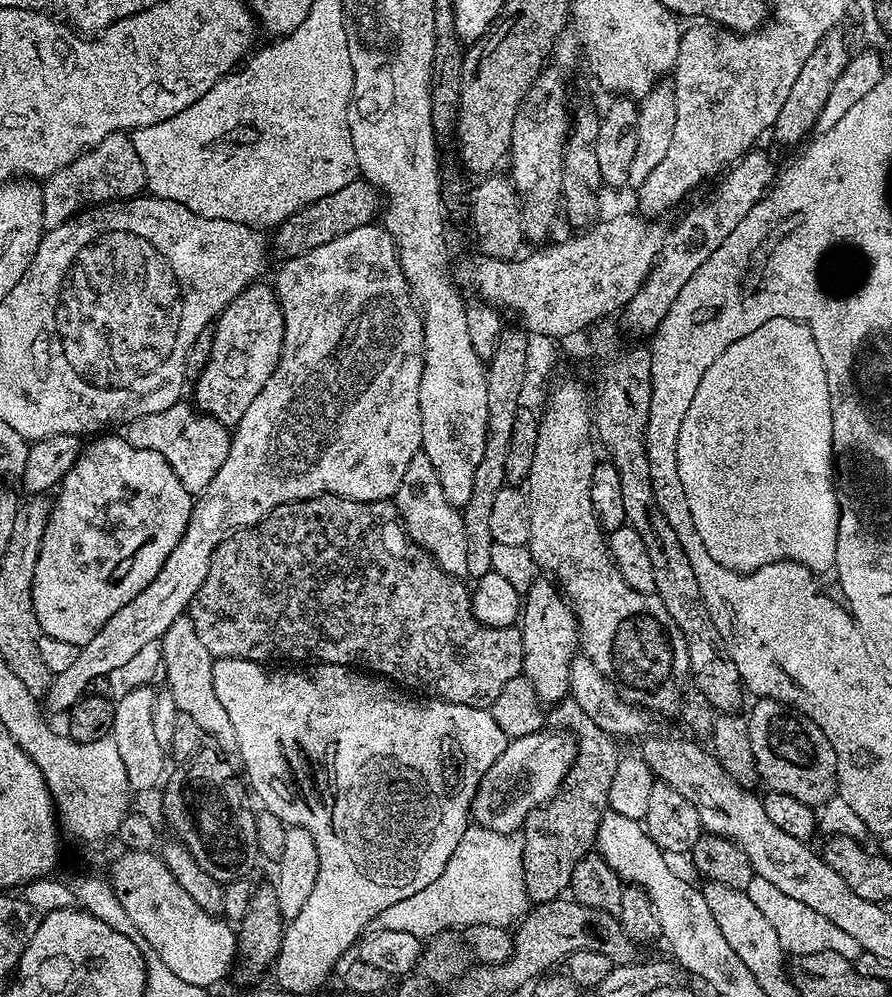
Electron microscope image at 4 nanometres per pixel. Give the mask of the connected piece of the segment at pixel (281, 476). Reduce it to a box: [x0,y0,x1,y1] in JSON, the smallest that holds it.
[46,222,424,713]

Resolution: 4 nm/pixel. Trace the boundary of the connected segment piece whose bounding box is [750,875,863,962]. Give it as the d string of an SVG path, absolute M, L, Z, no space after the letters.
M753 875L750 895L754 906L758 906L762 910L762 915L770 921L770 926L778 930L778 942L782 942L784 949L790 950L792 956L814 954L825 948L834 950L834 954L841 954L847 960L854 962L858 954L863 951L856 938L850 938L850 934L839 929L834 922L830 922L816 910L811 910L808 906L800 906L799 902L790 898L790 894L777 892L774 886L766 882L766 878Z

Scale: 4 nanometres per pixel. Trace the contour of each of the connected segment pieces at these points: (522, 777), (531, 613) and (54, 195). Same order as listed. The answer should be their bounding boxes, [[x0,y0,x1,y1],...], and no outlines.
[[471,730,576,834],[518,578,580,706],[42,131,145,229]]

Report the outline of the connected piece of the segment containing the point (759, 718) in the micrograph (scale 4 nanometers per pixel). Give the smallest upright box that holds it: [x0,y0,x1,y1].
[747,700,837,806]

